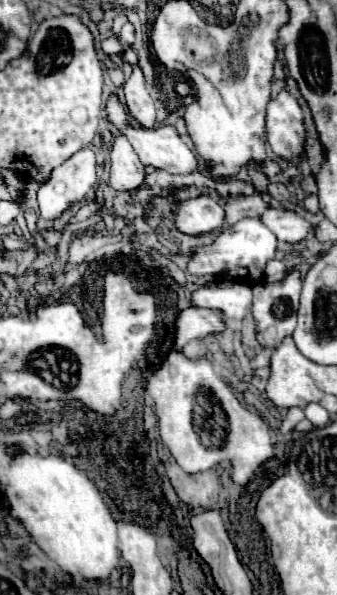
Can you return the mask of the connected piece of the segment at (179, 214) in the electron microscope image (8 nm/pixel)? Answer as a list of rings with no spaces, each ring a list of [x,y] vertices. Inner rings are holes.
[[[210,195],[175,199],[170,211],[174,215],[174,229],[184,235],[204,235],[220,231],[226,219],[222,205]]]

